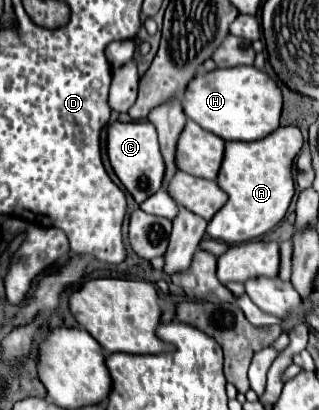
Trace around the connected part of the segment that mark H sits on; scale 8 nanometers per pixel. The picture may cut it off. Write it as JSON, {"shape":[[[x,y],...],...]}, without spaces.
{"shape":[[[230,67],[230,69],[214,69],[204,73],[202,77],[194,77],[190,87],[184,93],[184,113],[188,119],[196,121],[202,129],[212,131],[224,141],[258,141],[280,127],[280,111],[282,111],[282,91],[274,79],[270,79],[264,71],[256,67]]]}

